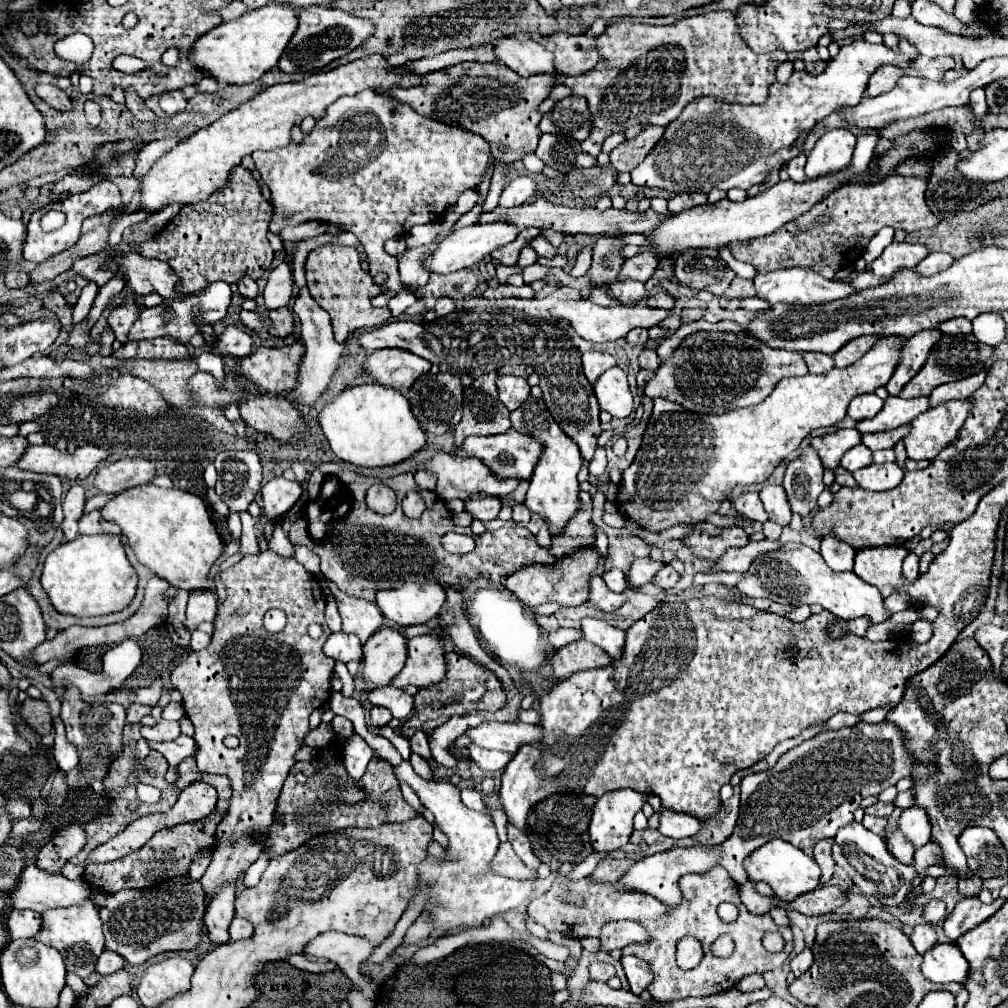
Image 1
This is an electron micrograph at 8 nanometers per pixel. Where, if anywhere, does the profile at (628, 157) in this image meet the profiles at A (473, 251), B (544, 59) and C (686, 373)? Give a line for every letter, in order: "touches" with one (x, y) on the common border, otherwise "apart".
A: apart
B: apart
C: apart

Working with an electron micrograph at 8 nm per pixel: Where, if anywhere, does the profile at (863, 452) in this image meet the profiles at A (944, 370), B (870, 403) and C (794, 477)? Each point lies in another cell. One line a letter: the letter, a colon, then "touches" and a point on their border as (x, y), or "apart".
A: apart
B: apart
C: apart

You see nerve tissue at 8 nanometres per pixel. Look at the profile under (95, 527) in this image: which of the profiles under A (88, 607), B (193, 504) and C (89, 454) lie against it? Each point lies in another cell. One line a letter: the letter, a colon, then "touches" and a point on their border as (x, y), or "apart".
A: touches (99, 533)
B: touches (111, 521)
C: apart

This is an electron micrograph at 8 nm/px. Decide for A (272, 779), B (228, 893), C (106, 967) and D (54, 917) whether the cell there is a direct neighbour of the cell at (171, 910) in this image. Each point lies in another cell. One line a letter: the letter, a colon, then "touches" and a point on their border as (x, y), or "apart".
A: touches (203, 891)
B: touches (203, 918)
C: touches (116, 953)
D: touches (102, 928)

